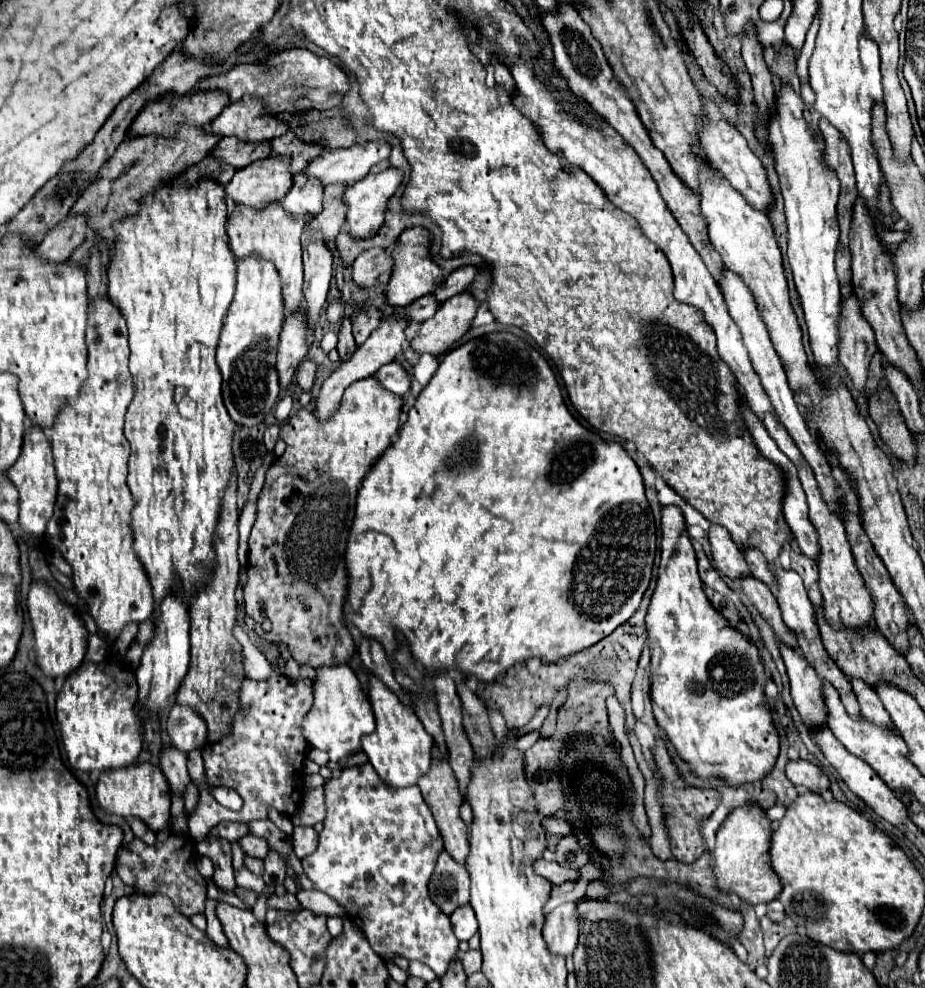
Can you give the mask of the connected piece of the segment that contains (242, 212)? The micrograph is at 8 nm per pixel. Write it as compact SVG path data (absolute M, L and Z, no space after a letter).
M279 203L267 205L267 209L251 209L237 205L231 209L229 221L227 221L227 235L231 243L231 251L237 259L257 255L265 261L275 263L281 287L283 287L283 303L285 309L291 313L297 313L303 309L303 261L301 261L301 233L303 233L303 219L287 217L287 213L279 207Z

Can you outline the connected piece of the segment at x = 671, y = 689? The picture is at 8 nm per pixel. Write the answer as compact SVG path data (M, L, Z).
M675 505L663 507L661 529L663 529L663 555L661 555L661 565L659 565L659 579L657 579L657 587L655 587L655 593L651 597L647 617L645 617L647 633L649 633L647 643L649 643L649 649L651 649L651 701L653 701L655 721L665 731L667 739L673 743L677 755L689 765L691 773L695 773L697 777L701 777L701 779L721 779L721 781L725 781L727 785L733 785L733 787L735 785L745 785L745 783L751 783L751 781L763 781L771 773L771 769L775 767L775 761L777 761L777 755L779 755L779 737L777 737L777 731L773 727L771 711L769 711L765 695L763 695L765 671L763 671L763 663L759 659L759 651L747 637L743 637L739 631L735 631L733 627L727 625L727 621L713 609L707 595L703 593L703 583L701 583L699 573L697 573L695 551L691 547L691 539L687 535L687 525L685 525L685 519L683 519L683 513L681 513L679 507L675 507Z

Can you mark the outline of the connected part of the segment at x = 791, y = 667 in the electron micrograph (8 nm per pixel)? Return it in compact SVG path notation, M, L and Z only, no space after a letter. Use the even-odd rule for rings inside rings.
M779 643L779 653L787 667L787 675L791 681L791 697L801 719L805 721L805 725L811 727L825 725L827 709L823 705L821 679L817 677L815 669L807 665L807 659L795 647Z

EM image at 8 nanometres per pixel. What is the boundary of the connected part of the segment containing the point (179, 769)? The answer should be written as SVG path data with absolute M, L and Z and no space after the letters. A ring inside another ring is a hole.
M173 747L161 751L161 769L171 785L171 791L179 797L185 795L187 785L191 783L191 777L187 773L187 755L183 751L177 751Z

